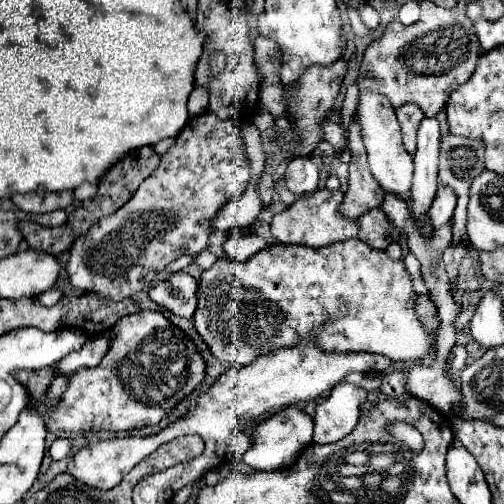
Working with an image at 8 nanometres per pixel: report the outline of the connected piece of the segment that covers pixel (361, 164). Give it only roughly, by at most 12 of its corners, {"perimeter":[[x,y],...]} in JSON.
{"perimeter":[[356,115],[348,127],[352,153],[340,213],[356,219],[382,205],[384,189],[368,169]]}

